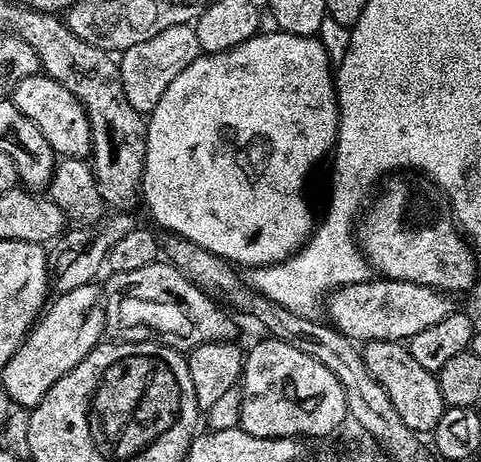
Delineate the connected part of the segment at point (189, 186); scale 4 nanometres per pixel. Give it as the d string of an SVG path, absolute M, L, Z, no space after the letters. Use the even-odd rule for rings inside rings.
M277 28L271 29L271 34L259 32L253 38L244 40L244 44L240 44L231 50L224 52L216 52L215 54L199 53L196 60L192 60L192 64L188 64L188 68L184 68L184 72L180 72L180 76L176 76L176 80L172 80L172 84L168 84L168 89L164 92L164 96L160 96L160 104L156 104L156 108L148 115L146 124L146 159L144 160L144 210L154 217L153 225L155 227L163 226L163 231L175 232L181 238L192 240L200 248L204 248L208 252L212 252L216 256L226 259L231 264L237 264L239 267L246 266L270 266L272 263L282 262L283 259L290 257L291 253L297 253L306 245L311 234L314 232L316 225L316 214L310 211L310 202L306 199L306 177L310 174L310 169L321 160L322 157L331 153L332 147L338 137L338 96L336 93L336 82L332 77L332 62L330 66L330 58L326 55L326 50L317 41L319 40L314 36L296 36L295 34L285 34L284 31ZM250 150L262 150L262 154L266 154L266 174L258 174L258 182L254 182L254 174L250 174Z

